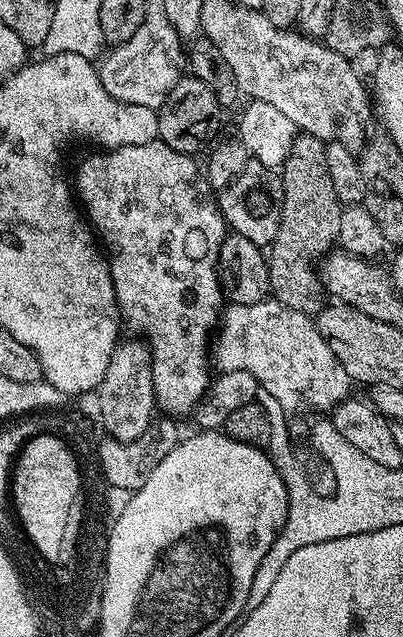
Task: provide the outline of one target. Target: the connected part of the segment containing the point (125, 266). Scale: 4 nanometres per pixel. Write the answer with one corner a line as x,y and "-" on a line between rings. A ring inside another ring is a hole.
160,140
140,143
139,145
122,145
118,149
94,152
98,153
84,158
82,166
78,169
76,197
84,210
85,216
88,218
89,224
92,226
93,232
100,238
101,244
104,246
104,252
109,260
110,274
114,284
114,298
118,304
118,315
121,324
125,328
127,325
128,328
135,329
136,332
134,333
141,335
146,345
149,346
151,377
154,384
154,400
157,408
159,410
163,409
166,412
163,414
169,415
171,418
182,419
185,413
186,416
193,414
195,405
206,393
206,386
212,380
212,372
210,373
212,334
217,330
220,318
224,312
224,304
222,305
222,297
224,301
224,286
220,280
218,252
224,243
224,239
228,236
228,226
222,217
222,209
218,206
215,194
204,180
203,170
200,168
200,165
194,162
197,160
191,154
172,151
172,147
168,147

